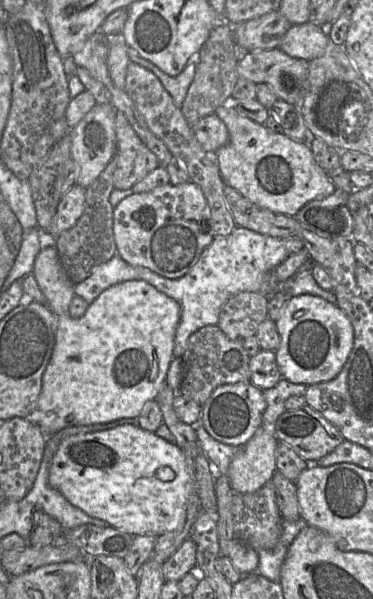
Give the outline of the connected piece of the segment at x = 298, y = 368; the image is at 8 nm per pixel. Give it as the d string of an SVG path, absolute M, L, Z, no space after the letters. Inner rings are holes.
M310 294L292 296L279 319L276 327L280 335L280 345L275 351L276 361L282 378L294 384L313 385L334 379L342 370L353 347L354 330L348 316L336 304ZM305 310L304 314L294 318L295 312Z

